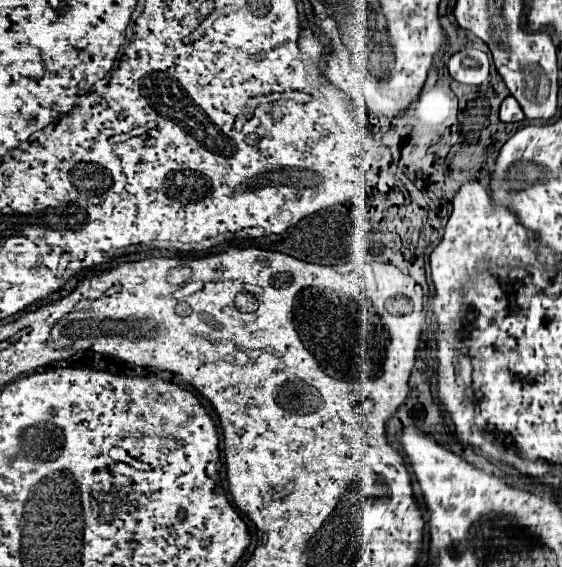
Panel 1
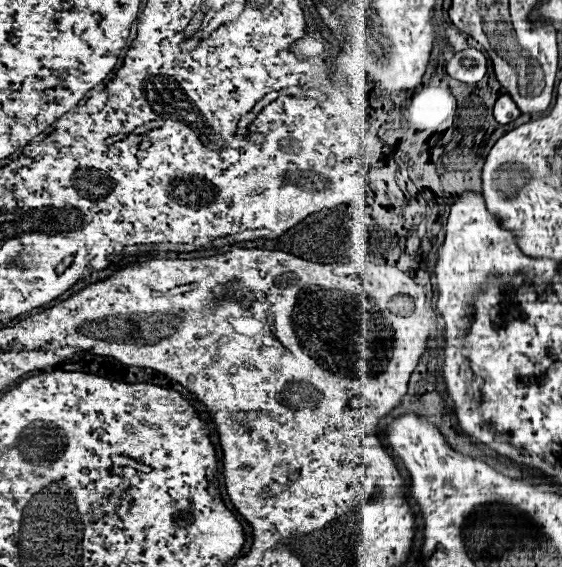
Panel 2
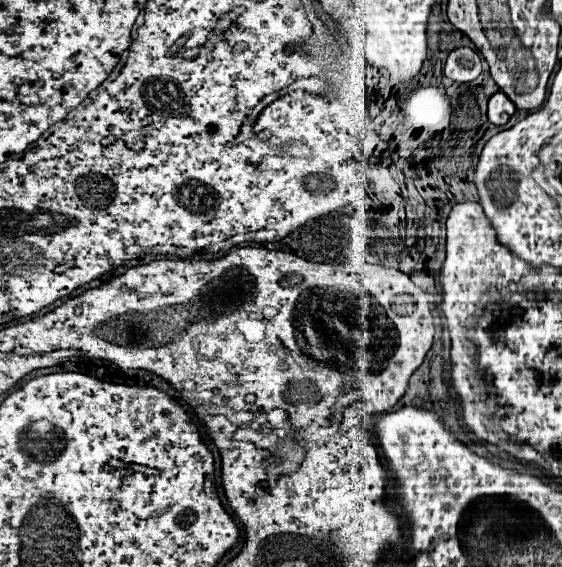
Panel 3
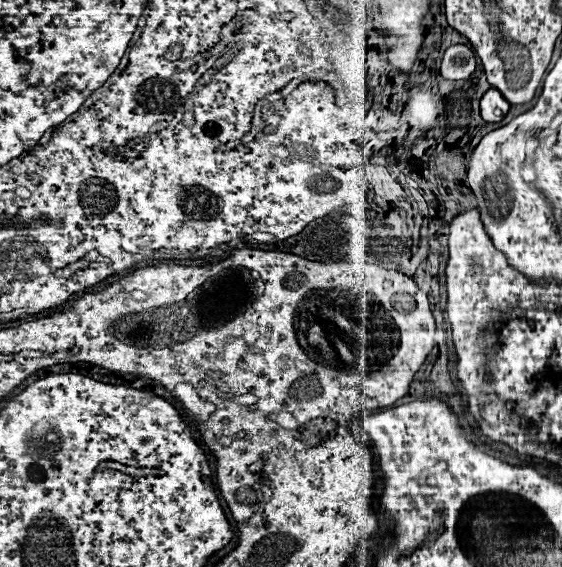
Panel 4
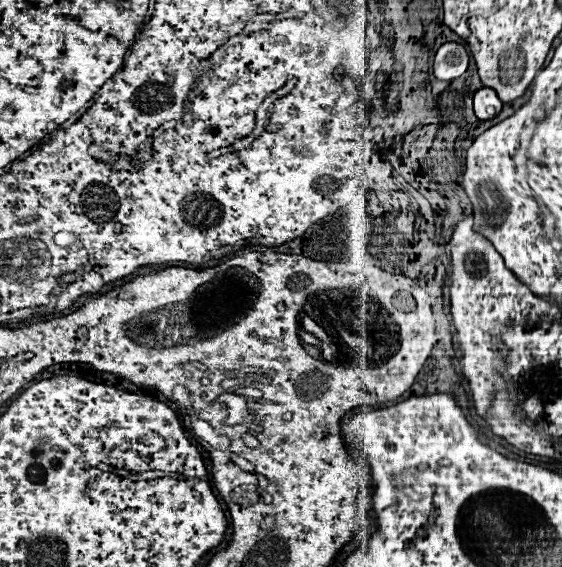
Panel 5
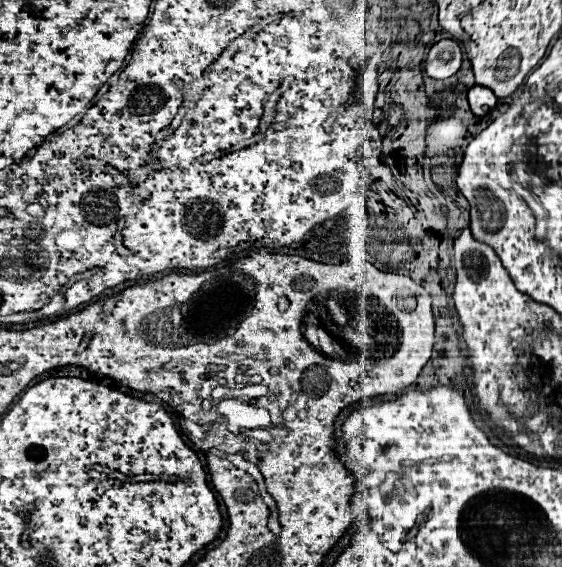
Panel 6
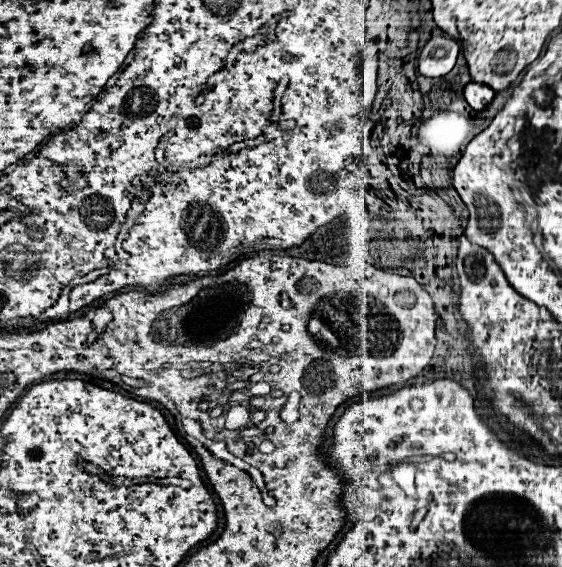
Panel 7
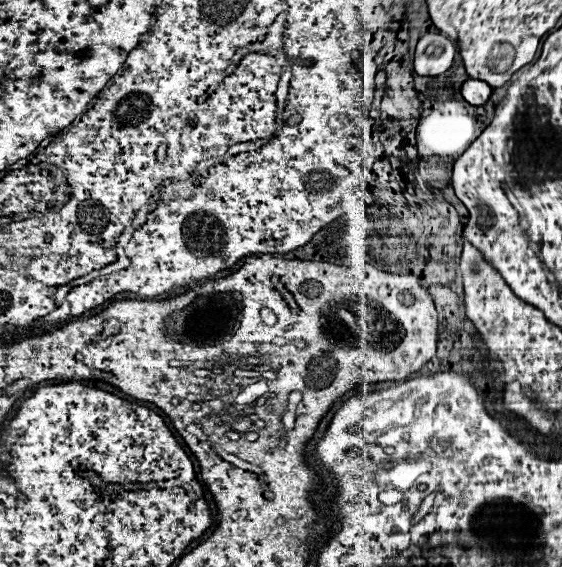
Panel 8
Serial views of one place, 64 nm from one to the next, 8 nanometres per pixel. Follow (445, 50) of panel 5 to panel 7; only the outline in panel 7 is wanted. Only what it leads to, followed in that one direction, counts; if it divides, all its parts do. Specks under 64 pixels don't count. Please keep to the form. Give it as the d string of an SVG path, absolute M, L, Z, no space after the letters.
M432 36L418 54L418 72L426 78L438 78L448 74L456 66L460 46L452 38Z

